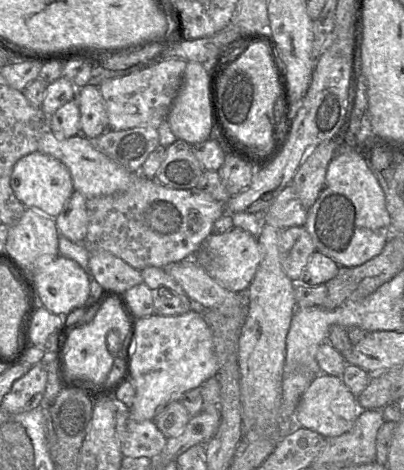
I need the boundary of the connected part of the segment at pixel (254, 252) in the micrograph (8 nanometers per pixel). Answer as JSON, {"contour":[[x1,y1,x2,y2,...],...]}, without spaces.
{"contour":[[238,227,225,233,212,233,196,253,197,255,192,257,194,261,202,265,220,285,232,292,248,290,261,260,257,237]]}

